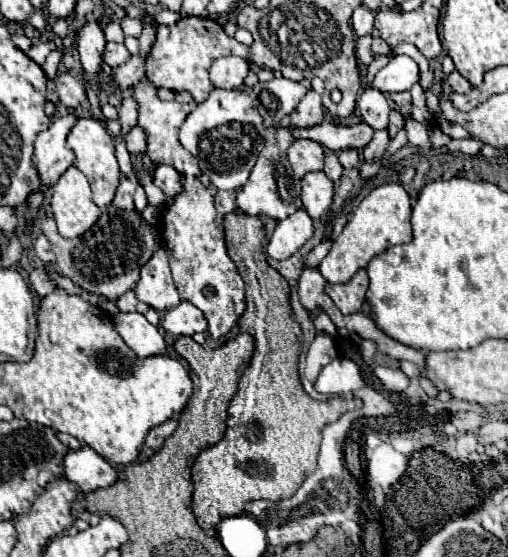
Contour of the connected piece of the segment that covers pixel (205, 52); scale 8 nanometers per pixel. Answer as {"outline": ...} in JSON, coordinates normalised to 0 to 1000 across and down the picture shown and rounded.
{"outline":[[[364,31],[337,48],[309,48],[309,70],[289,99],[289,145],[301,156],[325,156],[337,163],[372,163],[384,185],[407,178],[419,153],[411,149],[407,127],[415,113],[431,102],[470,99],[486,106],[486,81],[467,77],[459,66],[447,66],[439,48],[419,34]]]}

